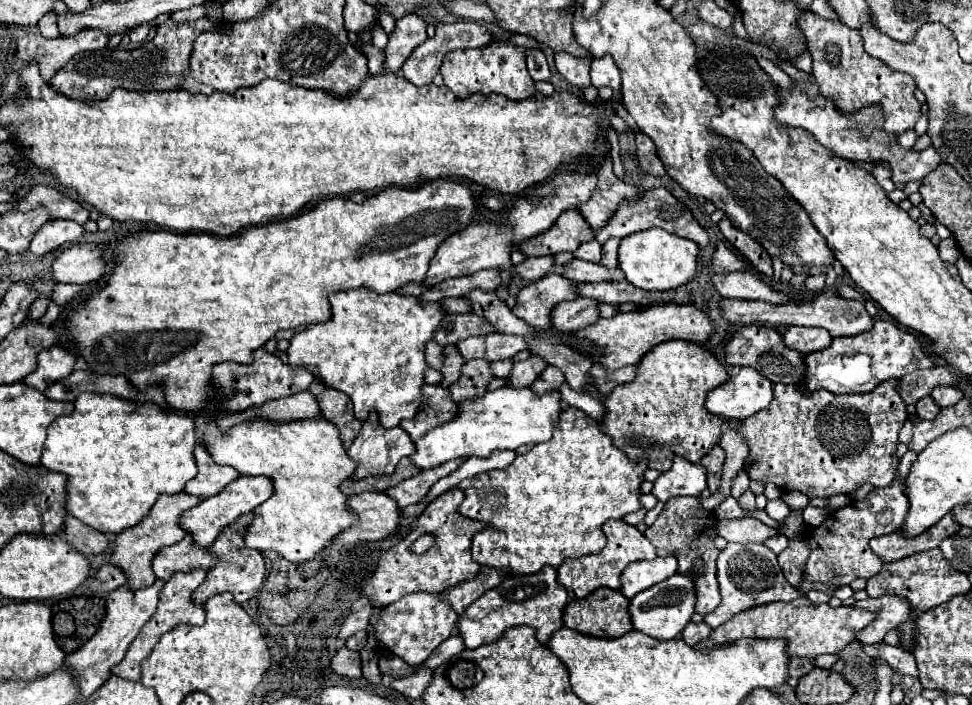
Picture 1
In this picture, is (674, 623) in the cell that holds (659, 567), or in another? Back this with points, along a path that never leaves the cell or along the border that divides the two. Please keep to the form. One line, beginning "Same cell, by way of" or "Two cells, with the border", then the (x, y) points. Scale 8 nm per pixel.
Two cells, with the border (629, 599), (634, 598), (636, 594), (643, 592), (646, 588), (651, 588), (664, 580), (668, 580), (668, 578), (677, 573)

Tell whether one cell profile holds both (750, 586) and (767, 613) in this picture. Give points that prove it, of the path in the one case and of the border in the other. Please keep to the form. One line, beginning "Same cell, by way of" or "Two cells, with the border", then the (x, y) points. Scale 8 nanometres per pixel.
Two cells, with the border (712, 629), (716, 629), (724, 624), (724, 622), (730, 621), (730, 618), (742, 613), (744, 610), (777, 601), (789, 602), (799, 598), (801, 595)

